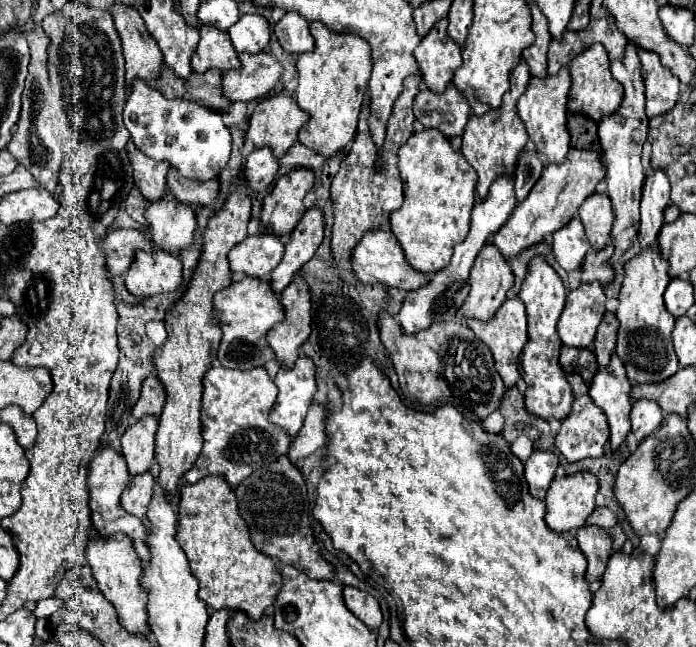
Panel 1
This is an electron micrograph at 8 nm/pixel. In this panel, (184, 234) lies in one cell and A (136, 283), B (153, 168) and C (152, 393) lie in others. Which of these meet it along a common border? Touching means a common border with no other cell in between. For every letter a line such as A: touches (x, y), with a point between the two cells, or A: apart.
A: touches (167, 251)
B: touches (159, 197)
C: apart

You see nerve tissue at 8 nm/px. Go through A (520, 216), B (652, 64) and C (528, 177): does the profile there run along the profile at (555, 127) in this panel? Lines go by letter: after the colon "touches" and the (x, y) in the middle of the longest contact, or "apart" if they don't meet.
A: touches (561, 161)
B: apart
C: touches (540, 156)

